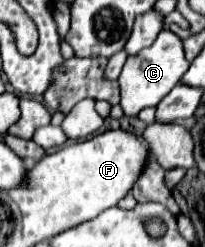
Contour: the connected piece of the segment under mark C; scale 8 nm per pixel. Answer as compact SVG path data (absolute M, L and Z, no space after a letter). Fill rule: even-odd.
M161 31L155 43L147 49L143 49L137 57L129 57L123 65L119 85L121 85L121 107L127 117L137 117L141 109L155 107L163 95L167 95L183 77L183 73L189 69L189 63L183 55L183 45L177 35L171 31Z

